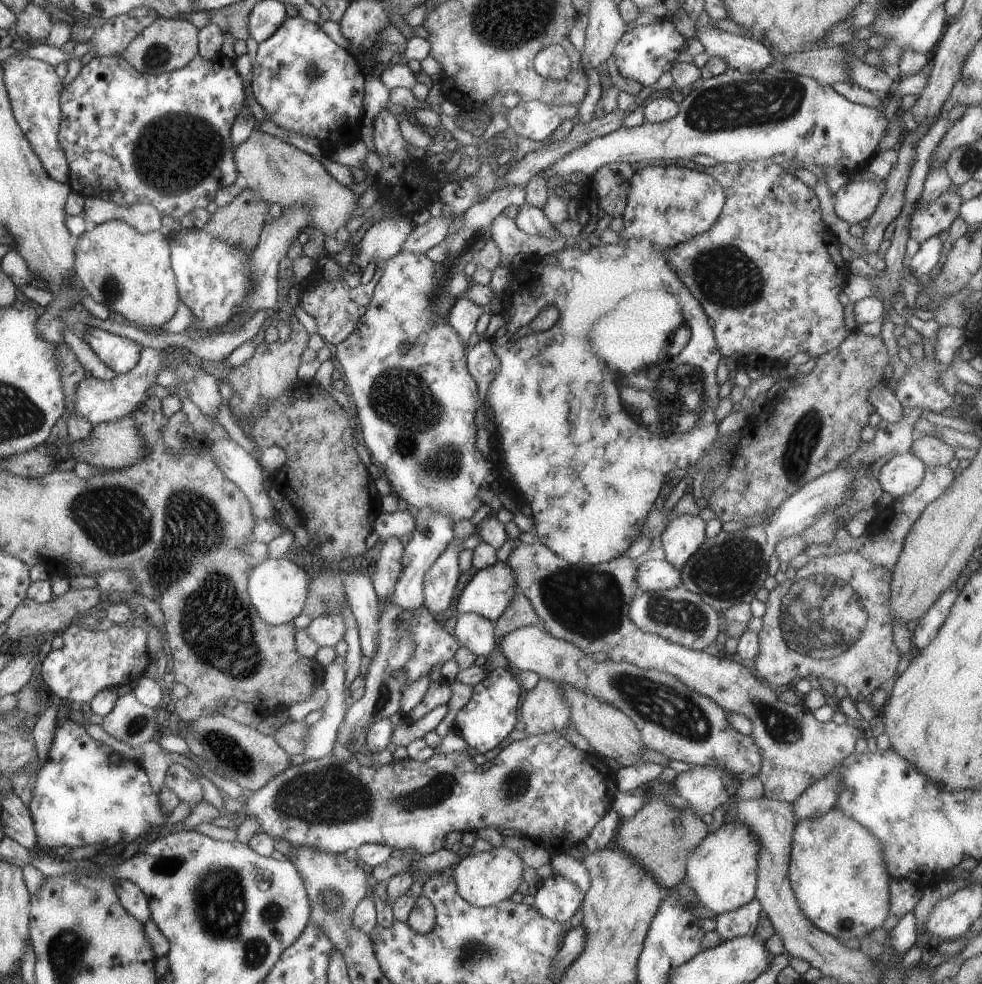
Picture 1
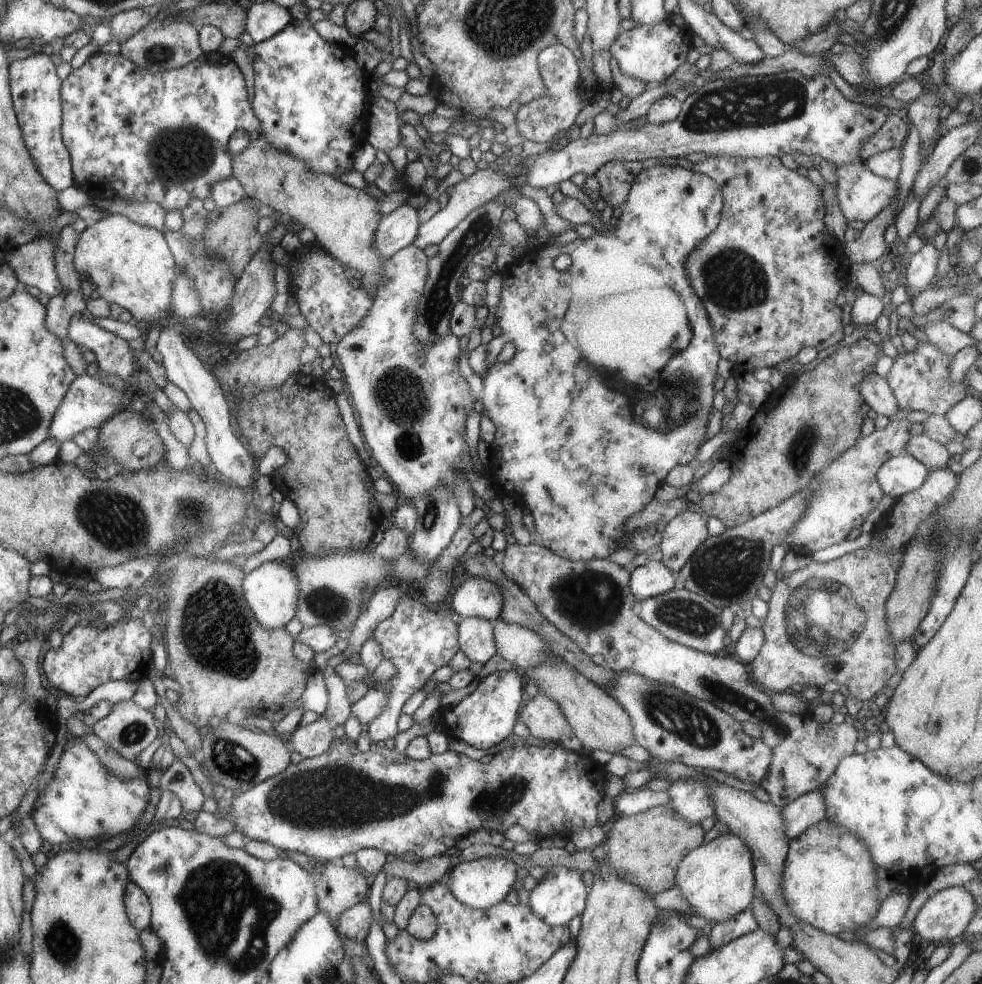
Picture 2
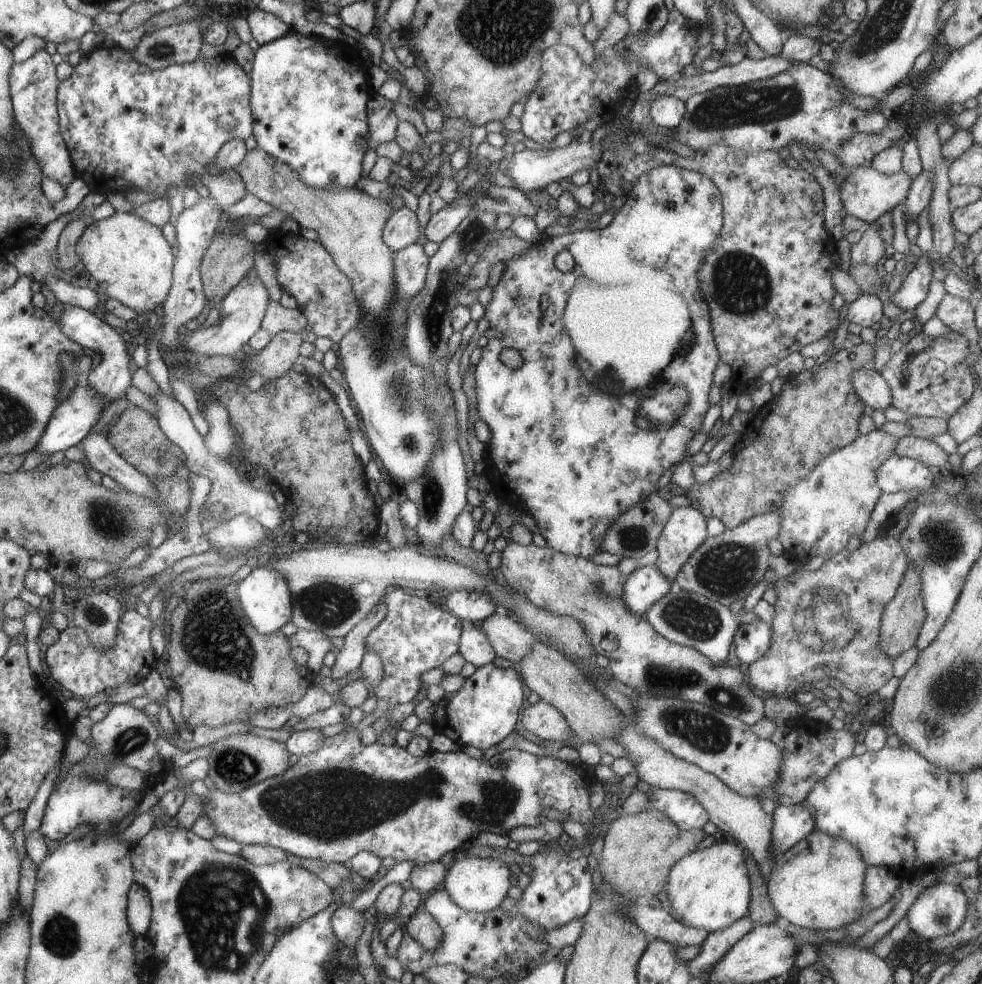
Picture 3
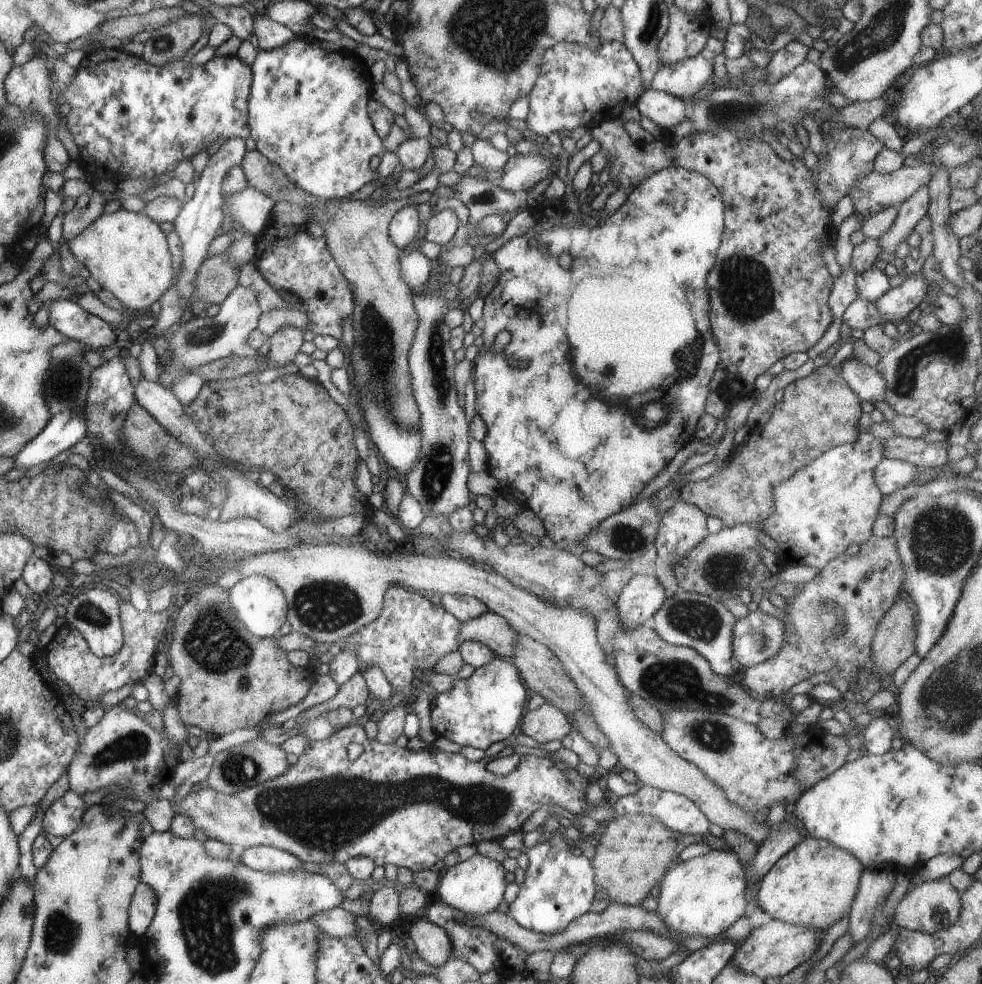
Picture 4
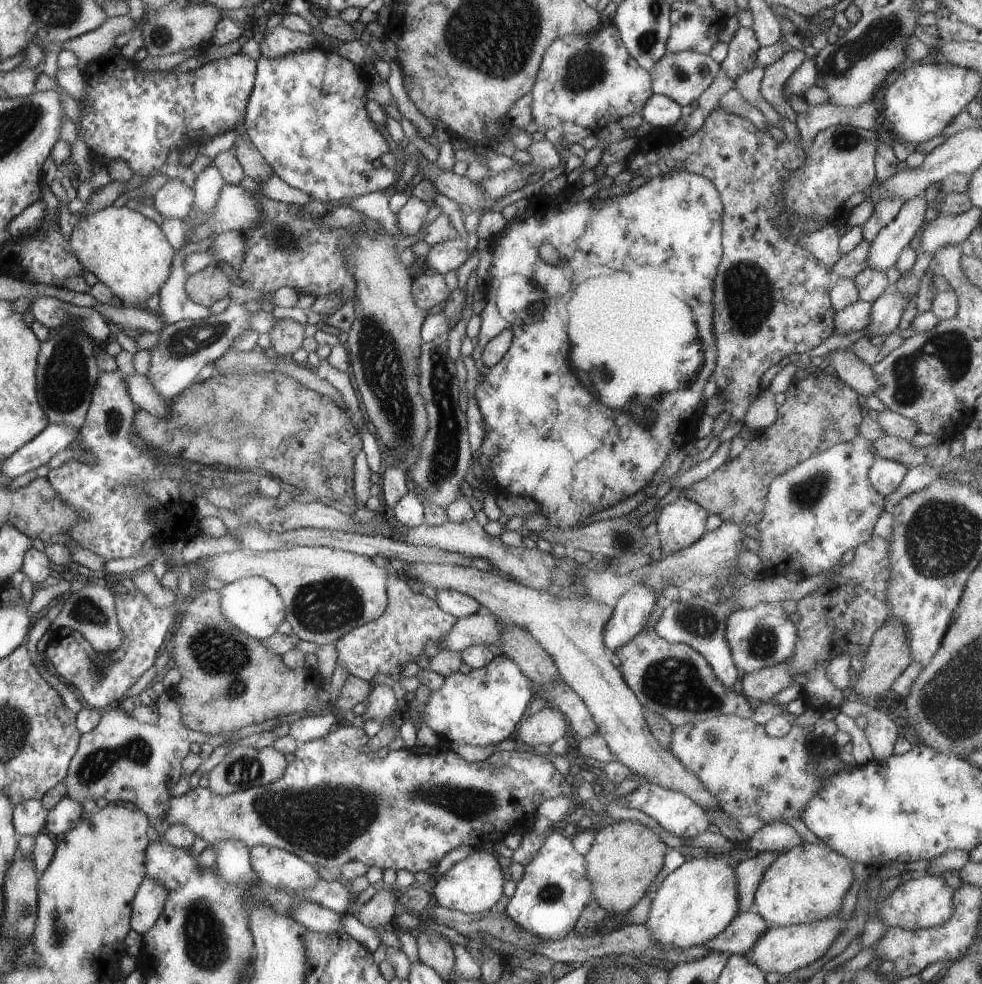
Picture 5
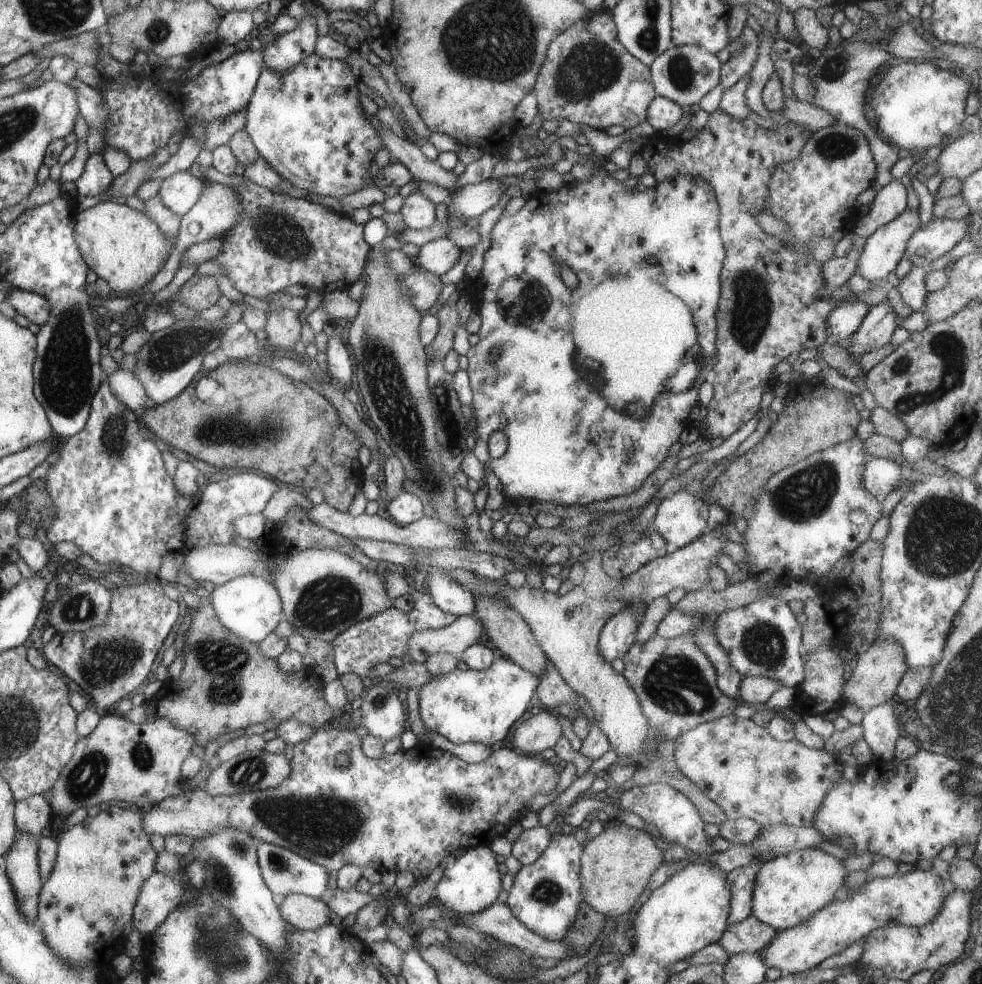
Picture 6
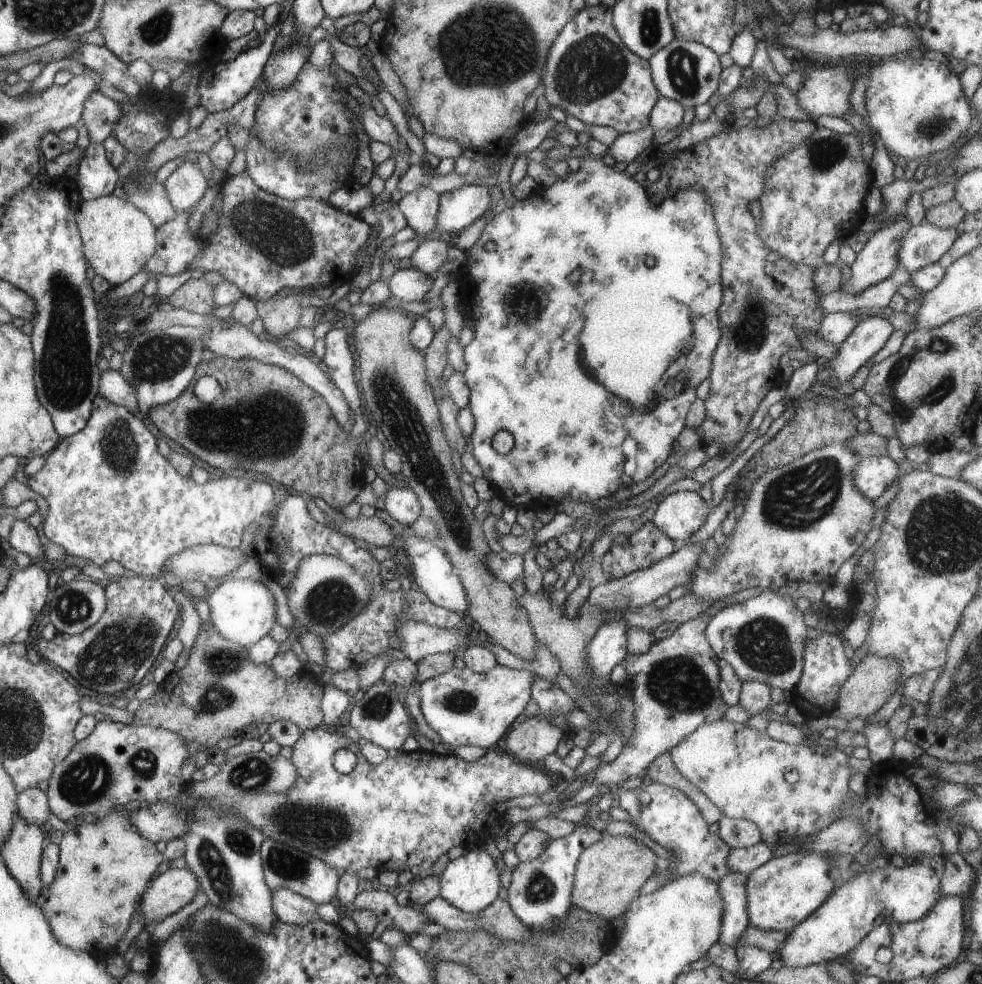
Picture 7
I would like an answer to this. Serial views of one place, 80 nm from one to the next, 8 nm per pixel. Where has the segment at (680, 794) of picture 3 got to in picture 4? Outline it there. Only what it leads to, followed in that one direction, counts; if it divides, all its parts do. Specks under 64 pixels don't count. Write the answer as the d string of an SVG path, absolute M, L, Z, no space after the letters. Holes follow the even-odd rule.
M643 785L634 795L619 797L614 806L611 806L610 813L615 816L641 814L658 817L668 828L680 832L706 832L710 828L710 821L704 813L696 806L692 799L672 791L661 791L657 788Z

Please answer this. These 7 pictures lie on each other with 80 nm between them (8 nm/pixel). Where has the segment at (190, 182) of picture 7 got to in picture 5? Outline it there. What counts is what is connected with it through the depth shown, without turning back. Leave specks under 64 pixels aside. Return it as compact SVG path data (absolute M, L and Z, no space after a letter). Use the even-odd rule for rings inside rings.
M177 177L170 178L153 197L153 207L162 217L182 220L192 208L195 192L182 182L181 177Z

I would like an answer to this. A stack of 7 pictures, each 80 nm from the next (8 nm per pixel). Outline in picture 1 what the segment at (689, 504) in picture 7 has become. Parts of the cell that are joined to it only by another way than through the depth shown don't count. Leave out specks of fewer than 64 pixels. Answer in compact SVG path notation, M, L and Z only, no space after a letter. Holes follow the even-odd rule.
M681 515L672 519L661 534L666 561L681 569L706 541L706 524L700 516Z

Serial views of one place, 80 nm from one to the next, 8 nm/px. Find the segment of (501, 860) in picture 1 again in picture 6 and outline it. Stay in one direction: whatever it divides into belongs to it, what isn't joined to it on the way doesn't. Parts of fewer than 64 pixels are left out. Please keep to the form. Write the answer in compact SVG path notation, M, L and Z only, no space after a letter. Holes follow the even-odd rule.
M477 846L451 861L443 870L442 878L435 888L435 899L457 915L475 915L496 903L502 890L500 870L496 854L489 846Z

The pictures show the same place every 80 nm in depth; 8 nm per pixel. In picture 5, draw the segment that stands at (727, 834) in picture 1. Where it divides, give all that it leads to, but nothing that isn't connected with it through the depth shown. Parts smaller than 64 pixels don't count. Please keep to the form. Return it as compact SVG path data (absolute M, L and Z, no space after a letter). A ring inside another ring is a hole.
M694 857L668 874L651 903L646 926L666 946L688 948L718 936L739 913L735 862L722 857Z

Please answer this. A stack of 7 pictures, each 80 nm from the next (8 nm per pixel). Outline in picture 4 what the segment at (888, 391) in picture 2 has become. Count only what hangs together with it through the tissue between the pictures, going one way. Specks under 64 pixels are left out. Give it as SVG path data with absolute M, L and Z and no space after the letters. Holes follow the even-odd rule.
M854 357L840 364L842 376L861 401L867 400L874 404L885 400L887 384L875 367L865 365Z

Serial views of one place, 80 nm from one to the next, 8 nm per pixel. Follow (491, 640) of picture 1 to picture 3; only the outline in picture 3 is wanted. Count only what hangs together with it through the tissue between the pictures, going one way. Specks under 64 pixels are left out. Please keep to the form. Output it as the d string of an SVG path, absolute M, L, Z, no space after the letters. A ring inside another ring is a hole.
M467 622L463 625L459 638L459 653L466 662L477 667L486 666L496 659L495 650L478 623Z

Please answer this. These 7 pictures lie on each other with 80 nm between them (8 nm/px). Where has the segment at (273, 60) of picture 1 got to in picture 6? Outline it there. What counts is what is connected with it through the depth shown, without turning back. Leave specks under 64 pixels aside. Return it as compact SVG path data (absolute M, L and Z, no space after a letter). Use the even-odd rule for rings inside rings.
M315 52L287 71L277 71L265 66L246 106L247 117L244 128L258 148L259 156L294 186L307 193L337 199L358 193L365 187L384 189L386 186L401 187L411 182L413 176L402 163L388 164L377 176L372 175L370 163L378 150L386 149L386 145L360 105L358 81L346 61L324 58Z

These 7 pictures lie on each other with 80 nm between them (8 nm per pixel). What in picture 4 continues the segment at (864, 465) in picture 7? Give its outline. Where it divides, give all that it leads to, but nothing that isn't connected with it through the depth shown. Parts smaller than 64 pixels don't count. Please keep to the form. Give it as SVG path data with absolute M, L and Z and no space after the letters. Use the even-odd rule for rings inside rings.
M885 457L876 465L875 483L883 495L889 495L915 481L921 468L905 460Z

